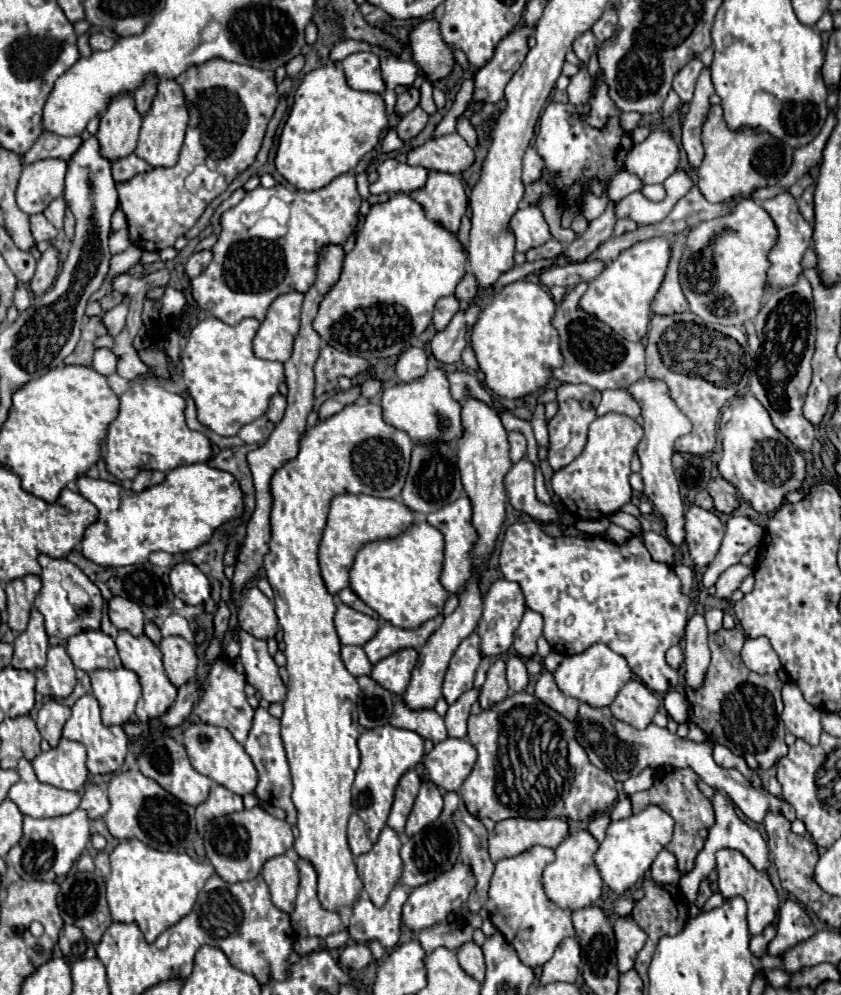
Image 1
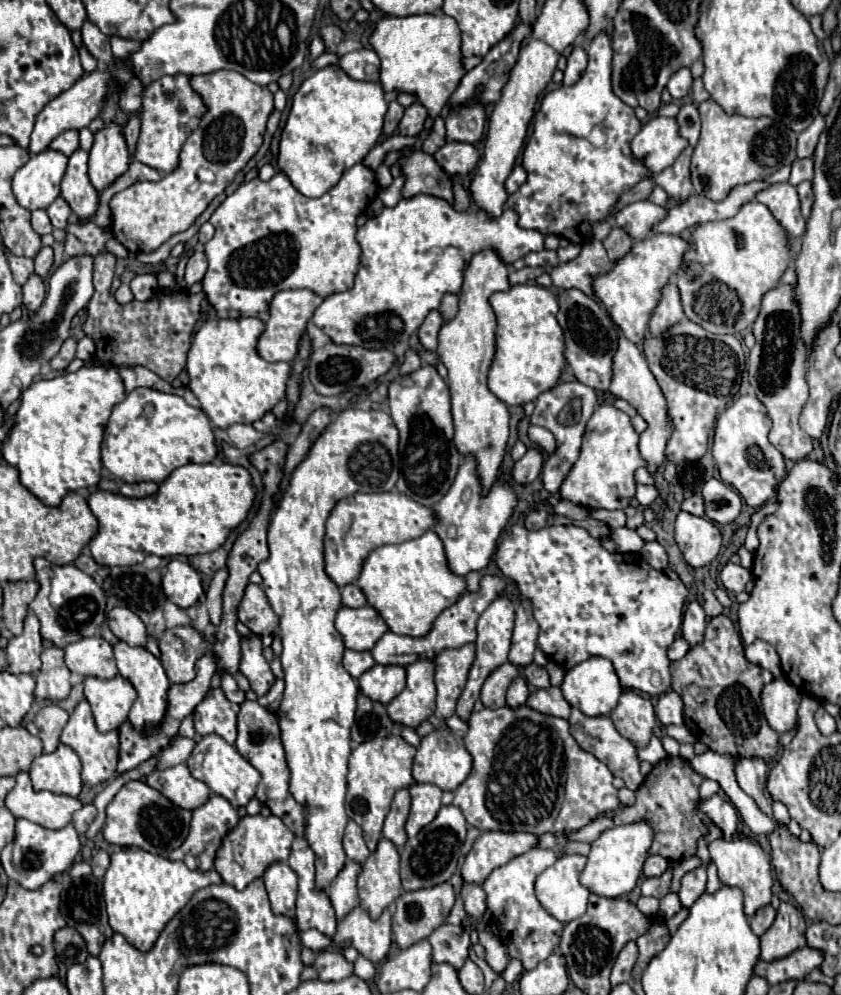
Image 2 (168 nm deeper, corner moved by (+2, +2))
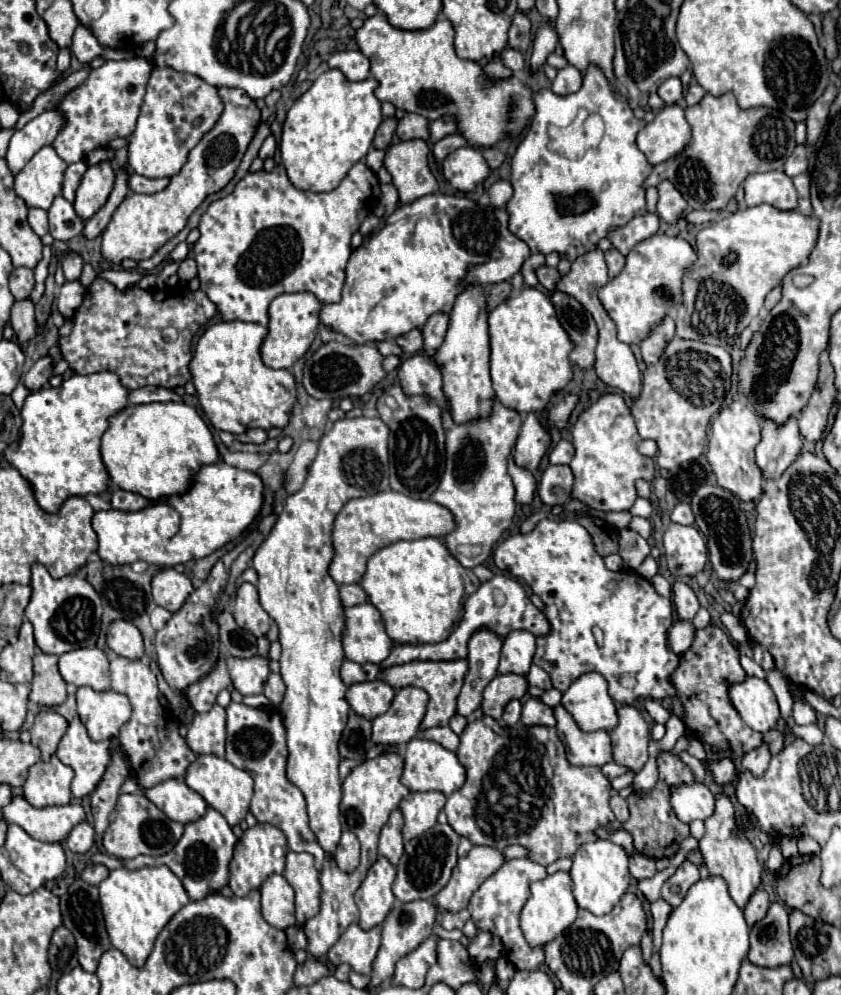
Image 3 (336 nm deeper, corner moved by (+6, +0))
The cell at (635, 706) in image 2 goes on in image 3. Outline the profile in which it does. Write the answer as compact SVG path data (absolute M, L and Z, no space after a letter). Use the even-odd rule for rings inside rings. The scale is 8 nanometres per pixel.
M620 706L618 710L618 726L610 730L614 762L628 766L638 772L648 760L648 740L650 728L634 706Z

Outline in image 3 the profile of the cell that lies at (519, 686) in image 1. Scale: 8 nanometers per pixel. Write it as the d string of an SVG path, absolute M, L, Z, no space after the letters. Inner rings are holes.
M510 700L504 708L504 716L502 716L504 724L514 726L520 720L520 710L522 710L522 702L520 700Z

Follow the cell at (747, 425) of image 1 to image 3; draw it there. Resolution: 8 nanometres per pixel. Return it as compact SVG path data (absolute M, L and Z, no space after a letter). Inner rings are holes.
M736 400L722 408L712 420L712 432L708 442L708 462L716 474L718 486L730 490L742 502L756 502L762 496L762 470L754 460L754 448L760 442L760 416L744 402Z

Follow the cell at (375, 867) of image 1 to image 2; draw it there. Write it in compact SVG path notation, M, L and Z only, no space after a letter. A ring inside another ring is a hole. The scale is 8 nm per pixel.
M382 838L378 850L368 856L362 864L362 874L358 878L360 906L376 920L400 894L400 856L396 846Z

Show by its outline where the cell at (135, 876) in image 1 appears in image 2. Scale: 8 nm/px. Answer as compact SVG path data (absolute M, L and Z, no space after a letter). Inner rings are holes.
M122 848L110 856L110 868L104 874L104 900L106 900L110 926L114 932L122 934L128 944L138 948L140 952L148 952L158 940L164 926L188 904L192 894L210 884L222 884L222 878L216 870L210 870L210 872L188 870L184 862L170 862L162 856L150 854L140 848Z

